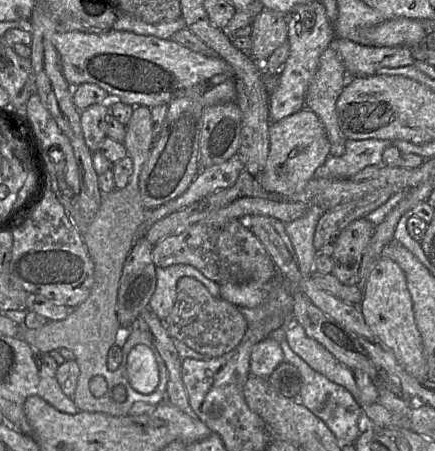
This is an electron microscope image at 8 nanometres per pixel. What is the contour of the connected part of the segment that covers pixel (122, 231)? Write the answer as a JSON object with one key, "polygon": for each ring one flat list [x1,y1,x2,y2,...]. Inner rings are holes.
{"polygon":[[135,106,132,117,126,125,127,132,123,143,128,156,133,161,133,172,129,183,122,189,115,189,109,194,101,195,100,208,83,234,90,257,94,262,94,283,88,298,74,308,73,312,64,320,49,321,39,329,28,329,19,326,19,336,33,348,46,354,61,348,70,350,80,368,78,385,72,400,80,412,99,412,112,416,142,415,154,411,166,402,167,370,163,360,157,356,160,382,151,394,141,394,132,389,125,368,118,367,109,370,107,354,116,344,120,324,116,314,116,303,120,278,125,260,137,240,137,230,145,220,149,210,146,209,139,190,140,174,147,162,154,143,153,120,151,108],[102,376,107,382,107,391,100,397,93,396,90,384,93,378],[125,395,123,402,116,402,112,397]]}

